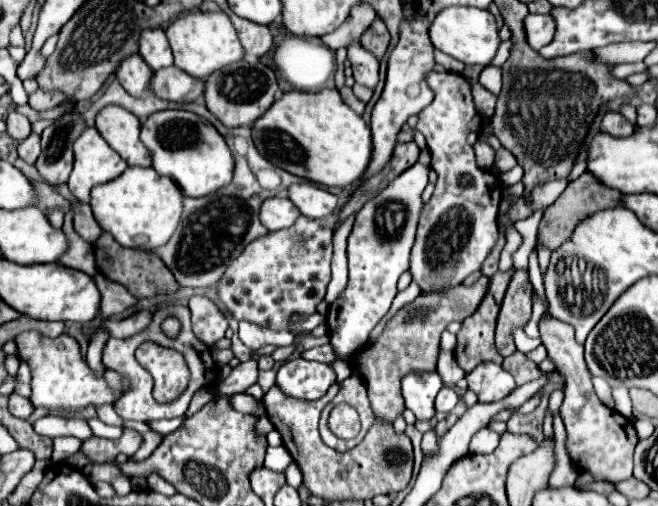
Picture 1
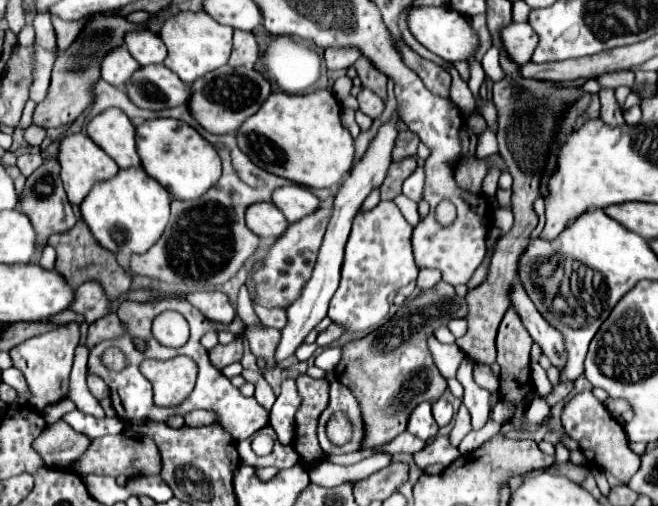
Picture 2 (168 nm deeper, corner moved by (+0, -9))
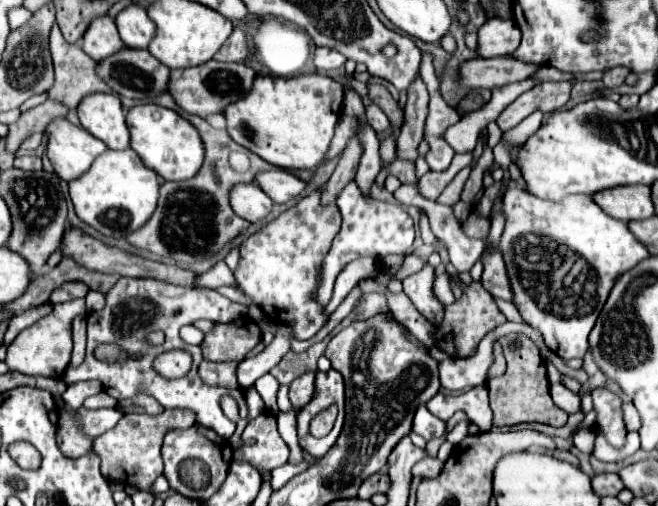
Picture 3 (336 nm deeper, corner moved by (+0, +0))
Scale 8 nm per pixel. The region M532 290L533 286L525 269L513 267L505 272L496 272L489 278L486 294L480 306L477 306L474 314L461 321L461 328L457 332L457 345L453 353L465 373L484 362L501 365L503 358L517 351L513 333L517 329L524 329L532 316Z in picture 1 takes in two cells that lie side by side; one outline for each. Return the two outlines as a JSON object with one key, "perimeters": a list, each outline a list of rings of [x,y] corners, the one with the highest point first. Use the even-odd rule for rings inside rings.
{"perimeters":[[[[513,267],[505,272],[499,271],[490,277],[486,294],[484,298],[482,298],[480,306],[477,306],[477,310],[474,311],[474,314],[471,314],[461,321],[461,328],[459,332],[457,332],[457,345],[453,353],[457,363],[465,373],[470,372],[475,366],[483,364],[484,362],[493,362],[498,365],[502,364],[503,357],[500,356],[495,346],[495,328],[497,326],[497,319],[503,298],[510,285],[510,281],[512,281],[514,269]]],[[[514,269],[495,328],[495,346],[503,358],[517,351],[513,333],[524,329],[532,316],[532,290],[527,270]]]]}

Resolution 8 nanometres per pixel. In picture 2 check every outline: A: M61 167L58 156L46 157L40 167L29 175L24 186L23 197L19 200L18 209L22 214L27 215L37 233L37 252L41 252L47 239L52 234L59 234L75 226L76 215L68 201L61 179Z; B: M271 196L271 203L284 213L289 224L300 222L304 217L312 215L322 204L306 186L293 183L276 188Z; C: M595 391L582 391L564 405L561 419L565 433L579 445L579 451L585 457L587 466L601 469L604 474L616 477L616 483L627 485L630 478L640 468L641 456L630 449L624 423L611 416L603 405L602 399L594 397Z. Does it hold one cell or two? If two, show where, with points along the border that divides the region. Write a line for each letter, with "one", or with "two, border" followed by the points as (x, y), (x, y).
A: one
B: one
C: one

